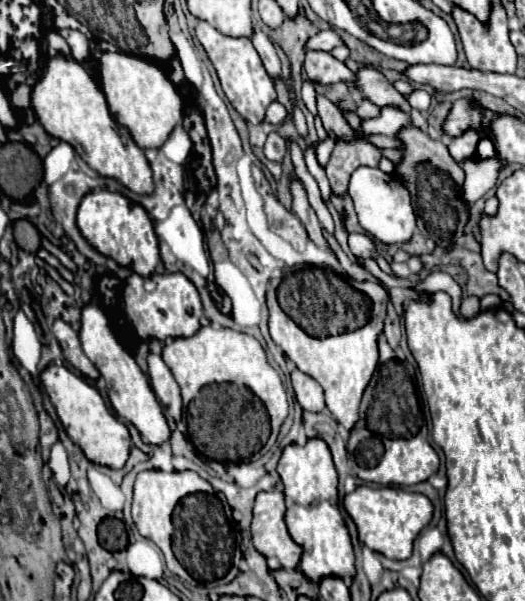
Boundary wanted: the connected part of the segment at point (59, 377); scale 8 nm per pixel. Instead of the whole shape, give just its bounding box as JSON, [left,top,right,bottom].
[41,364,131,468]

